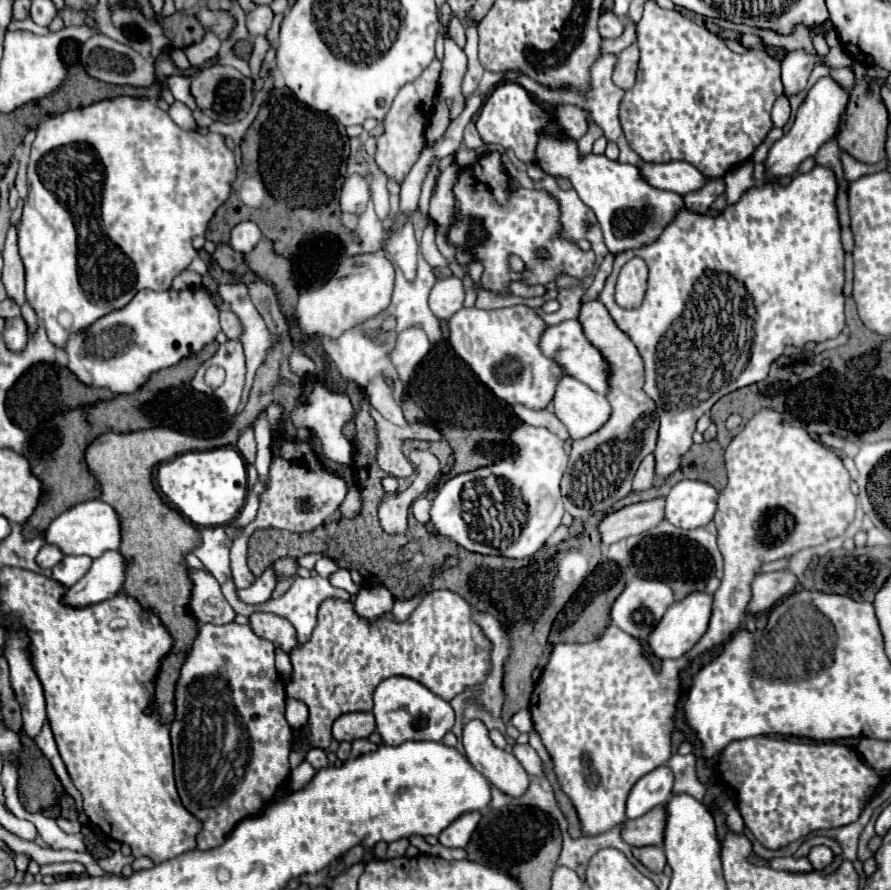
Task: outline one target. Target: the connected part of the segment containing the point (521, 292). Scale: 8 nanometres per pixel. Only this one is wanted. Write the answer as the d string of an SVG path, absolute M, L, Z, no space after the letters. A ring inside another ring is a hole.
M513 281L509 285L509 293L511 295L517 295L517 297L537 297L537 295L543 295L545 293L545 287L543 285L529 285L527 281Z

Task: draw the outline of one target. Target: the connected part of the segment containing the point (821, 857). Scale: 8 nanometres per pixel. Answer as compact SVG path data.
M817 845L809 853L809 861L811 861L813 869L825 869L833 863L833 851L825 845Z

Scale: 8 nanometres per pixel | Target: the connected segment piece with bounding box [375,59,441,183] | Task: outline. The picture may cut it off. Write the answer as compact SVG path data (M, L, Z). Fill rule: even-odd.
M433 59L431 65L411 83L403 85L397 93L391 109L383 117L383 133L377 137L377 151L375 151L375 163L379 171L387 175L387 179L401 183L407 173L411 171L413 163L419 159L421 149L425 147L425 129L431 119L433 99L439 89L439 75L441 75L441 61Z

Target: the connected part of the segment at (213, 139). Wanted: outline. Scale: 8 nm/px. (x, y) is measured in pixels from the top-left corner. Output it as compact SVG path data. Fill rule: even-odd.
M115 97L97 101L87 107L69 109L61 115L45 117L37 127L37 137L31 145L29 163L27 163L27 187L29 195L25 199L21 223L17 227L19 231L19 255L25 265L25 285L27 285L27 301L37 313L37 319L45 325L47 337L57 347L63 347L67 337L71 333L77 333L79 329L85 329L99 317L121 309L131 301L131 297L141 289L151 291L167 291L171 287L171 281L189 267L197 251L191 245L191 239L197 235L203 235L213 213L227 201L231 193L231 183L235 179L235 159L233 151L225 147L223 135L207 133L201 135L197 131L185 131L173 123L173 119L167 115L167 111L159 109L149 99L137 99L137 97Z

